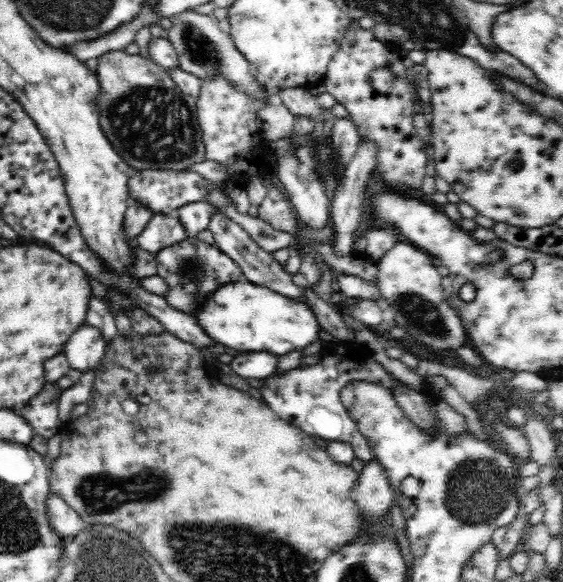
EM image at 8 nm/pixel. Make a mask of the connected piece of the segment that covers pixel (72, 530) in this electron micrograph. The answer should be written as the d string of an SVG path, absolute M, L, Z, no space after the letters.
M52 493L48 495L48 519L56 533L62 537L74 537L86 529L86 523L80 519L76 509Z

